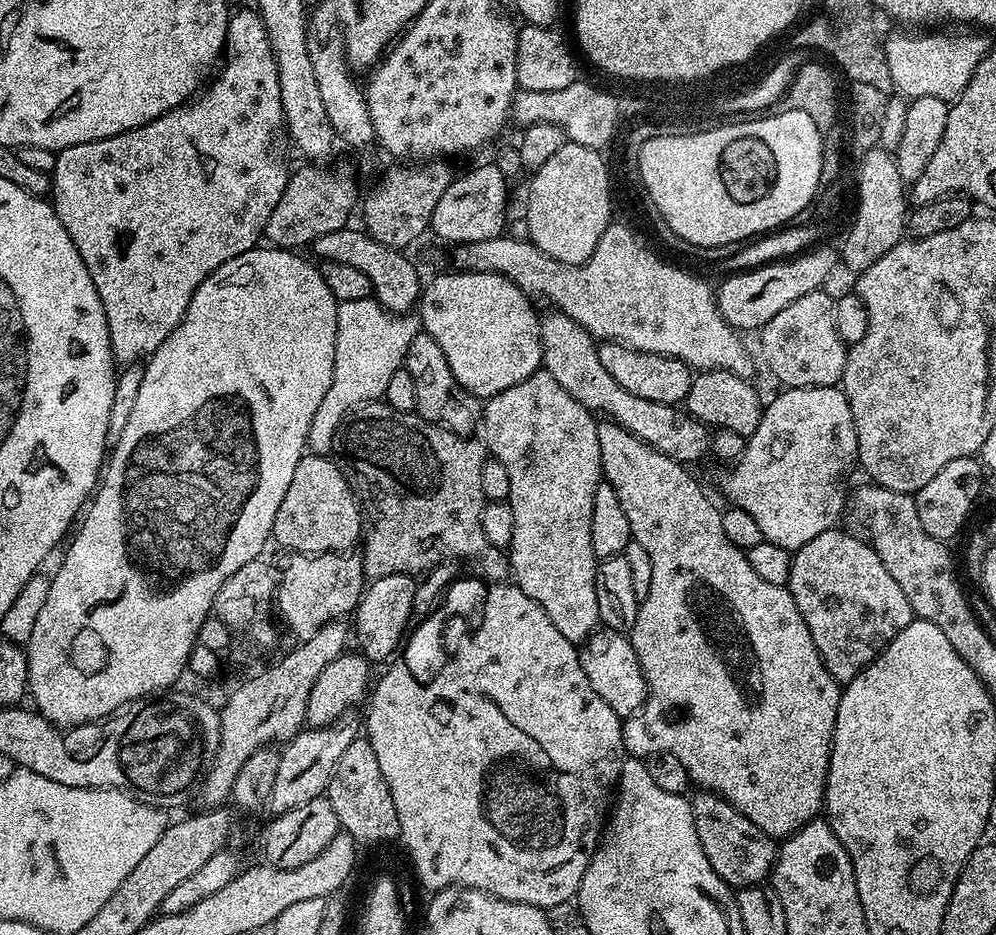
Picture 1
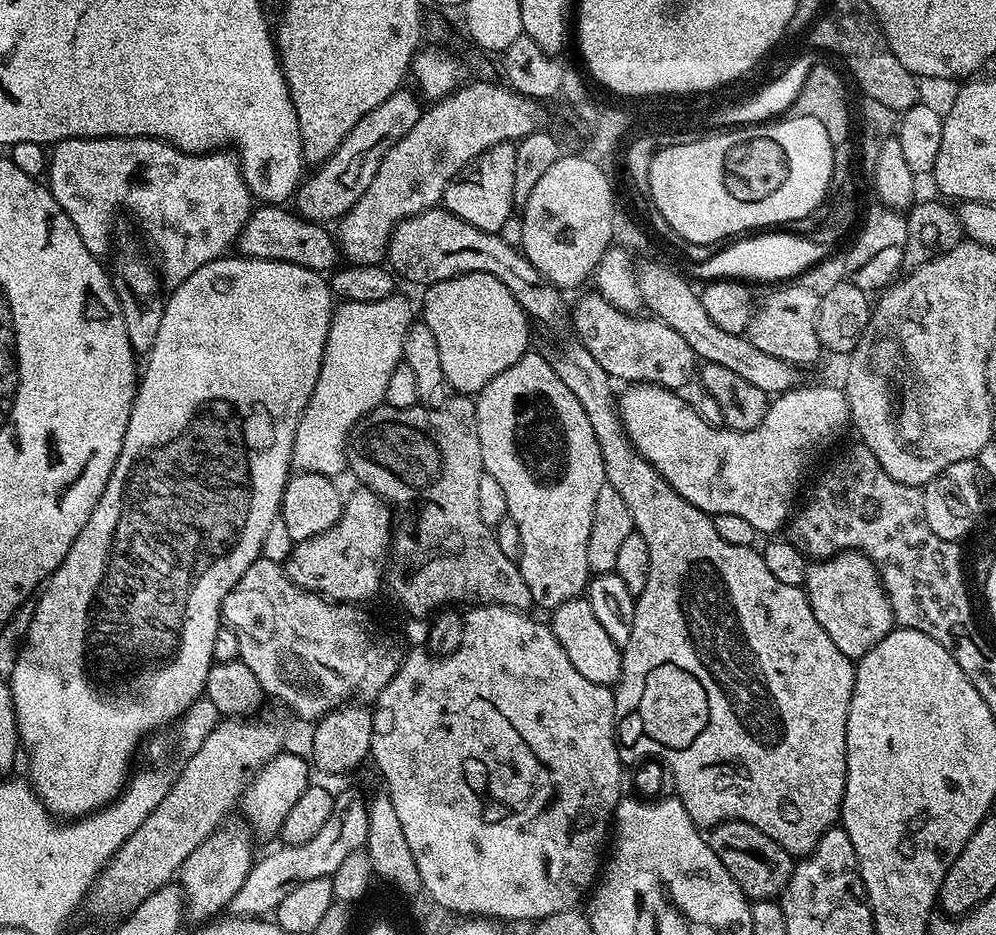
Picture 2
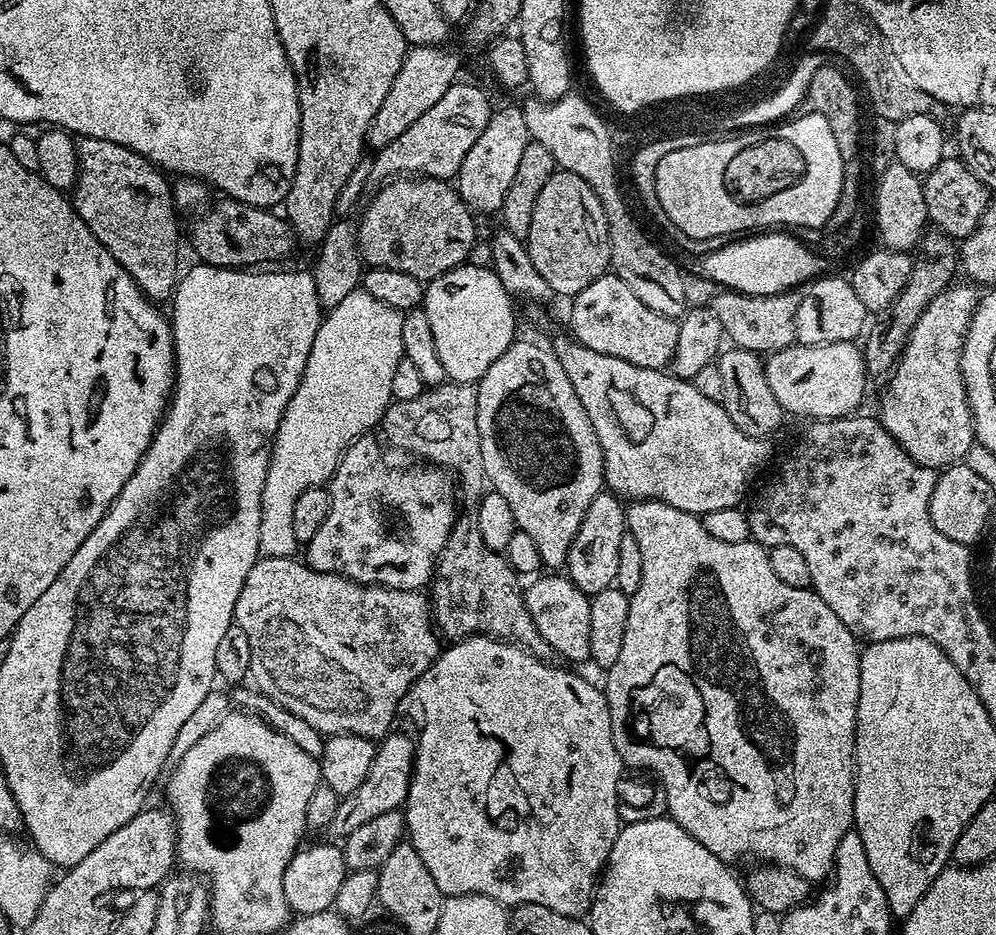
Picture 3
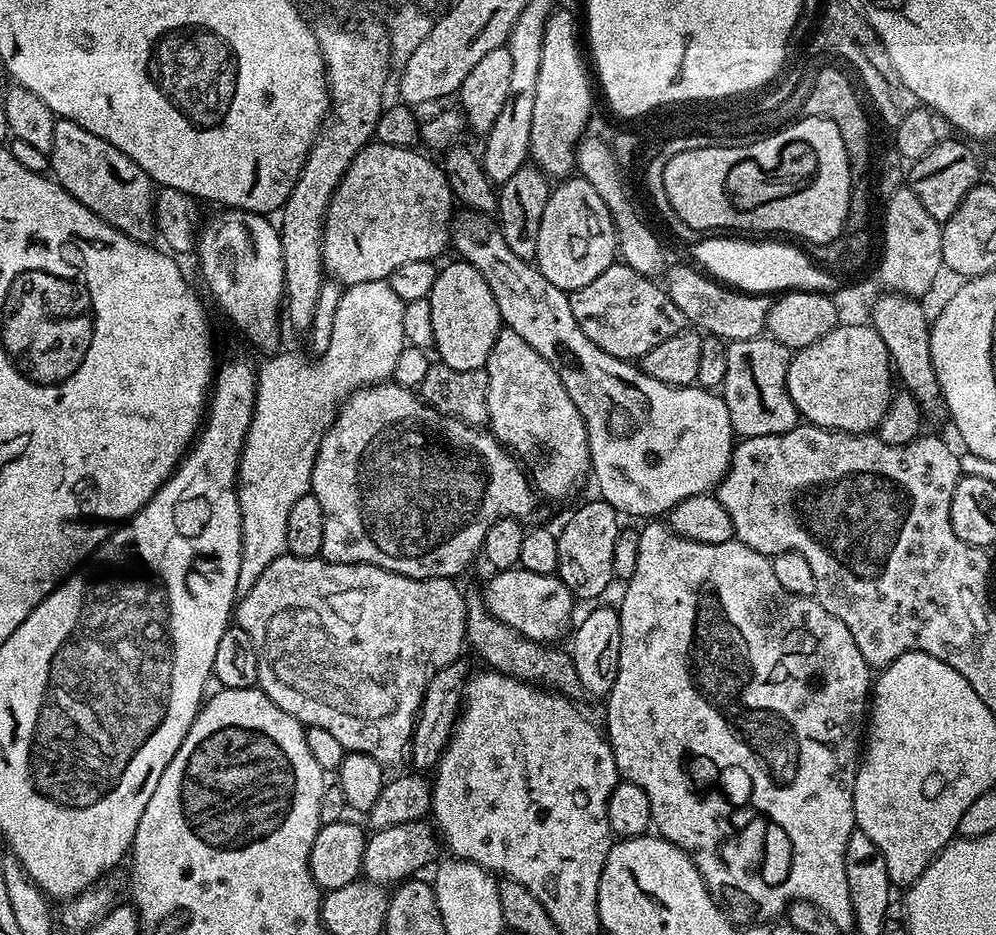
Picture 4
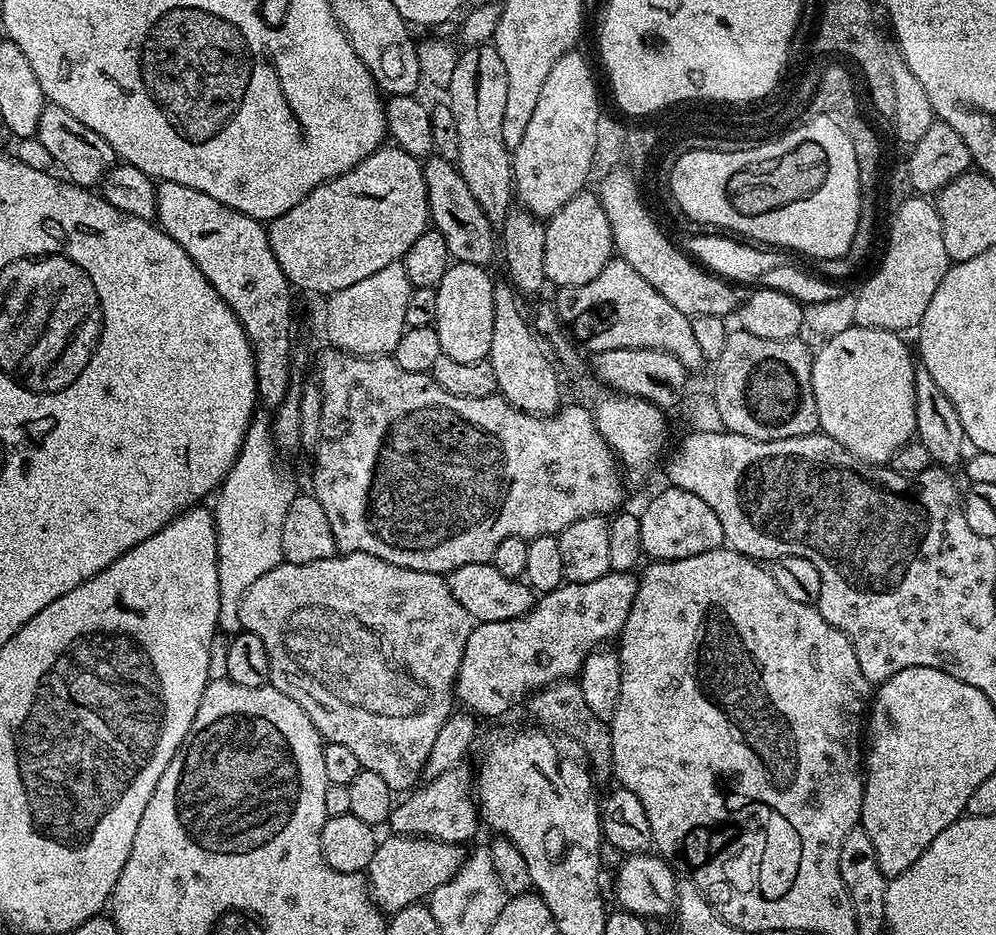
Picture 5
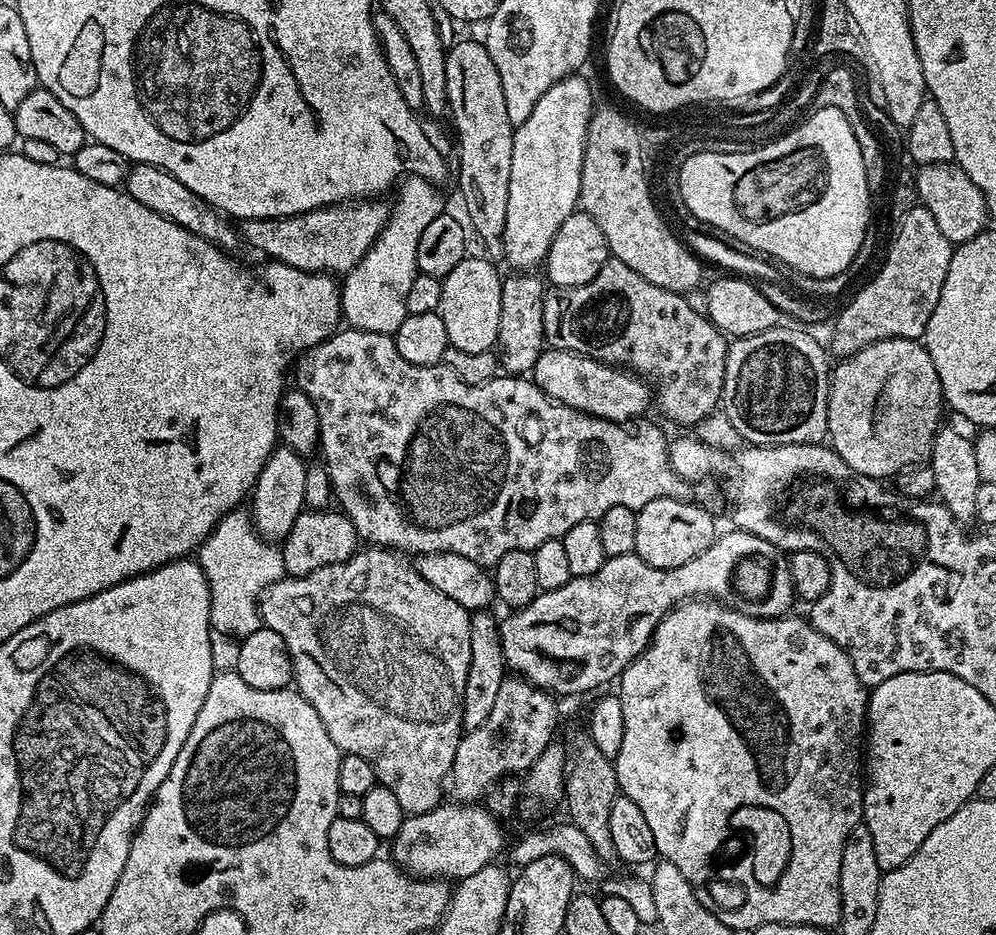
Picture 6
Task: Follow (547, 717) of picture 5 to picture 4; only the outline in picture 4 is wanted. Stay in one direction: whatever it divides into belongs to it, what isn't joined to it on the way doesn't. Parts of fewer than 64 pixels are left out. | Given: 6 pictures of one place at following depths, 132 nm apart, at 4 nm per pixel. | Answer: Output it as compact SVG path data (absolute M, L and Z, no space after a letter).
M479 591L468 592L466 596L468 609L466 610L466 640L493 672L502 672L513 676L516 680L524 680L527 684L534 684L537 688L561 694L578 694L584 692L582 681L578 679L578 670L572 661L571 651L564 652L560 646L549 646L547 643L531 640L520 636L510 626L498 622L494 614L484 605L483 595Z

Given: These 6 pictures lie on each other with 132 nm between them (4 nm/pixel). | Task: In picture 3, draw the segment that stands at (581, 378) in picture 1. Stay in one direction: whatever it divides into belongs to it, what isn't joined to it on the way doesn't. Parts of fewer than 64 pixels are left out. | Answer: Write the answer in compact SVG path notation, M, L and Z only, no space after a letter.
M408 174L403 178L392 178L375 190L377 190L376 197L365 206L364 213L361 214L360 220L358 219L359 249L365 265L374 268L385 268L386 270L402 270L402 274L410 274L414 278L421 280L421 282L427 282L438 278L442 274L446 274L451 268L460 267L461 264L465 263L471 257L468 255L471 254L472 247L476 244L476 224L472 221L474 219L474 213L466 201L462 199L459 191L447 179L436 179L430 176L421 178L416 174Z

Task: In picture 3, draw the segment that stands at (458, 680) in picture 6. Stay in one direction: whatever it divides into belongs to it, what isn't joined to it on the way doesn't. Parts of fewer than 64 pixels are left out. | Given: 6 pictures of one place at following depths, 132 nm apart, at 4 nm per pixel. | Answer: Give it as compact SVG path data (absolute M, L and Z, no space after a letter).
M265 556L257 559L250 574L246 574L242 594L238 594L234 624L250 641L251 679L253 681L256 679L255 687L268 699L278 702L283 708L289 708L294 714L298 714L298 718L306 718L306 722L310 722L314 730L323 732L325 737L349 732L373 742L379 741L387 736L393 727L392 719L395 718L396 711L402 708L402 701L407 697L409 688L435 662L442 651L442 644L436 641L438 632L434 627L429 597L420 590L407 592L401 588L381 588L378 584L357 584L355 580L347 580L345 576L319 572L311 568L307 562L300 561L299 564L298 561L299 559L290 556L282 558Z

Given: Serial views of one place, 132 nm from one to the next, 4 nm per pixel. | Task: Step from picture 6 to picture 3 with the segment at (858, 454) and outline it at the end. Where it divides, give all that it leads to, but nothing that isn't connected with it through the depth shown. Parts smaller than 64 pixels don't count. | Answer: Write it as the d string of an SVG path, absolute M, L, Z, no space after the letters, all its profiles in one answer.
M851 340L829 344L793 343L791 348L767 357L764 373L770 382L770 390L774 390L774 398L778 398L785 413L812 416L808 418L813 421L853 415L864 400L864 353Z

